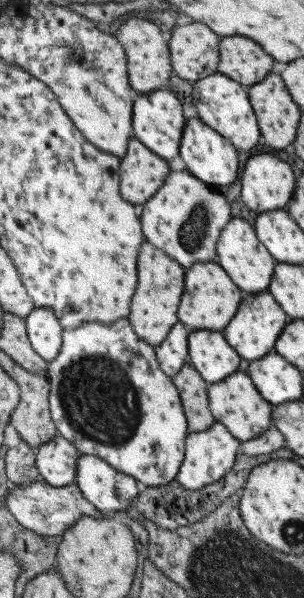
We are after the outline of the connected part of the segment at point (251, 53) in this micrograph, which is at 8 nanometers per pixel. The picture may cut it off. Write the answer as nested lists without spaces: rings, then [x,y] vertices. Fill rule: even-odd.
[[[224,37],[218,45],[220,61],[217,72],[249,87],[272,73],[274,59],[246,37]]]

